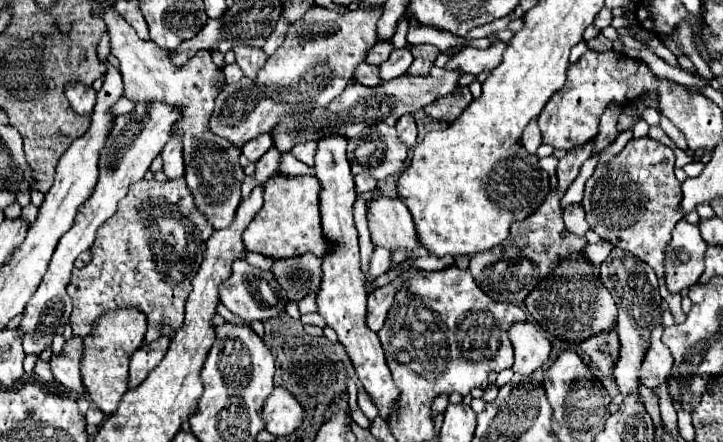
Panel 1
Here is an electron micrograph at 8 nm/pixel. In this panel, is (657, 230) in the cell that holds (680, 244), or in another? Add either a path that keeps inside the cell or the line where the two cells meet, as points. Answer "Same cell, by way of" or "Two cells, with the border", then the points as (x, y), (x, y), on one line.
Two cells, with the border (680, 293), (670, 292), (666, 286), (665, 251), (670, 243), (674, 226), (683, 219)

